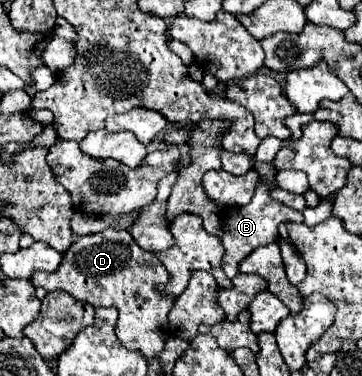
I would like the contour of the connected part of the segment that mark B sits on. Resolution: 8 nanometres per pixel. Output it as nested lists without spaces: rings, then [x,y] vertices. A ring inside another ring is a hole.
[[[256,162],[254,166],[260,174],[260,182],[256,186],[256,192],[252,196],[252,200],[246,206],[226,206],[222,210],[222,234],[220,240],[224,244],[224,258],[222,258],[222,270],[228,278],[234,278],[238,274],[238,262],[242,258],[246,258],[252,250],[256,250],[258,246],[266,246],[270,242],[278,242],[280,234],[278,234],[278,224],[286,222],[286,220],[294,220],[294,222],[302,222],[302,214],[284,206],[282,202],[274,200],[270,196],[270,192],[274,188],[278,188],[276,184],[276,170],[264,162]]]

